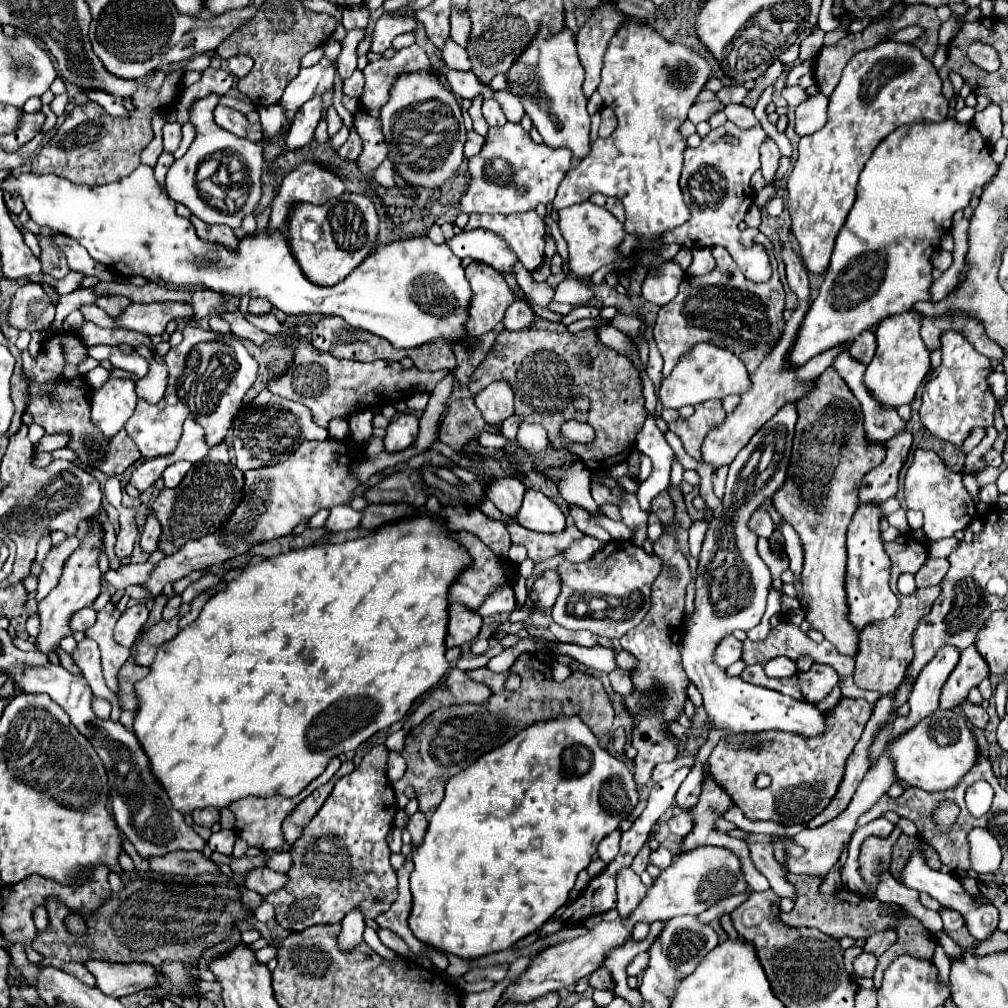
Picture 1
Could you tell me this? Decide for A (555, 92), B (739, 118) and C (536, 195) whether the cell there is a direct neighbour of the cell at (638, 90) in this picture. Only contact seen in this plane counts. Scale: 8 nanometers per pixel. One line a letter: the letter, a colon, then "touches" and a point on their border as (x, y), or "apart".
A: touches (588, 152)
B: apart
C: touches (559, 184)

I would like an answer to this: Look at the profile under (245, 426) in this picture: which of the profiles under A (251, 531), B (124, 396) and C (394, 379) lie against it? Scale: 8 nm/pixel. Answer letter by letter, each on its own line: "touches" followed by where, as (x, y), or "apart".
A: touches (287, 456)
B: apart
C: touches (299, 403)

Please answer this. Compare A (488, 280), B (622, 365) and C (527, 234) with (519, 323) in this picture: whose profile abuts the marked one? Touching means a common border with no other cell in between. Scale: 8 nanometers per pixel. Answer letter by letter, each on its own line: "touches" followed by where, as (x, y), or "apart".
A: touches (505, 310)
B: touches (517, 330)
C: apart

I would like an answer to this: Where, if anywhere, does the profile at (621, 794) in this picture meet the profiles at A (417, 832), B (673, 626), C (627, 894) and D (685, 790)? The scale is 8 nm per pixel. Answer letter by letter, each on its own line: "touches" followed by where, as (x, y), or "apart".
A: touches (424, 832)
B: touches (633, 779)
C: apart
D: apart

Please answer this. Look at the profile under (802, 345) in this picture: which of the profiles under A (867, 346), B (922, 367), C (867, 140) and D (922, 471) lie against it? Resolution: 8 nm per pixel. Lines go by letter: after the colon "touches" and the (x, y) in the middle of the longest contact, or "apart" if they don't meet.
A: touches (858, 335)
B: touches (894, 314)
C: touches (861, 172)
D: apart

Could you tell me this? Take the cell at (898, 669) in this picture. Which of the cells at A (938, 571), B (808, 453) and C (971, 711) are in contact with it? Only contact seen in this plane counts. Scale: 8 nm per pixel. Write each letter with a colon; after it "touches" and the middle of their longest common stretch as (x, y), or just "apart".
A: touches (927, 587)
B: touches (858, 644)
C: apart

